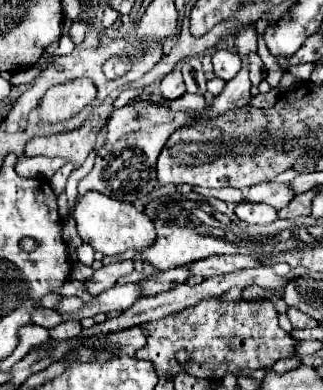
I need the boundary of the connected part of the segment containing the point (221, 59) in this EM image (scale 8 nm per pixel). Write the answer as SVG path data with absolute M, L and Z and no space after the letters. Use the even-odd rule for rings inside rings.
M219 49L217 53L213 53L213 69L215 69L215 75L219 75L221 79L225 81L233 79L241 71L241 67L243 67L241 57L235 51Z

